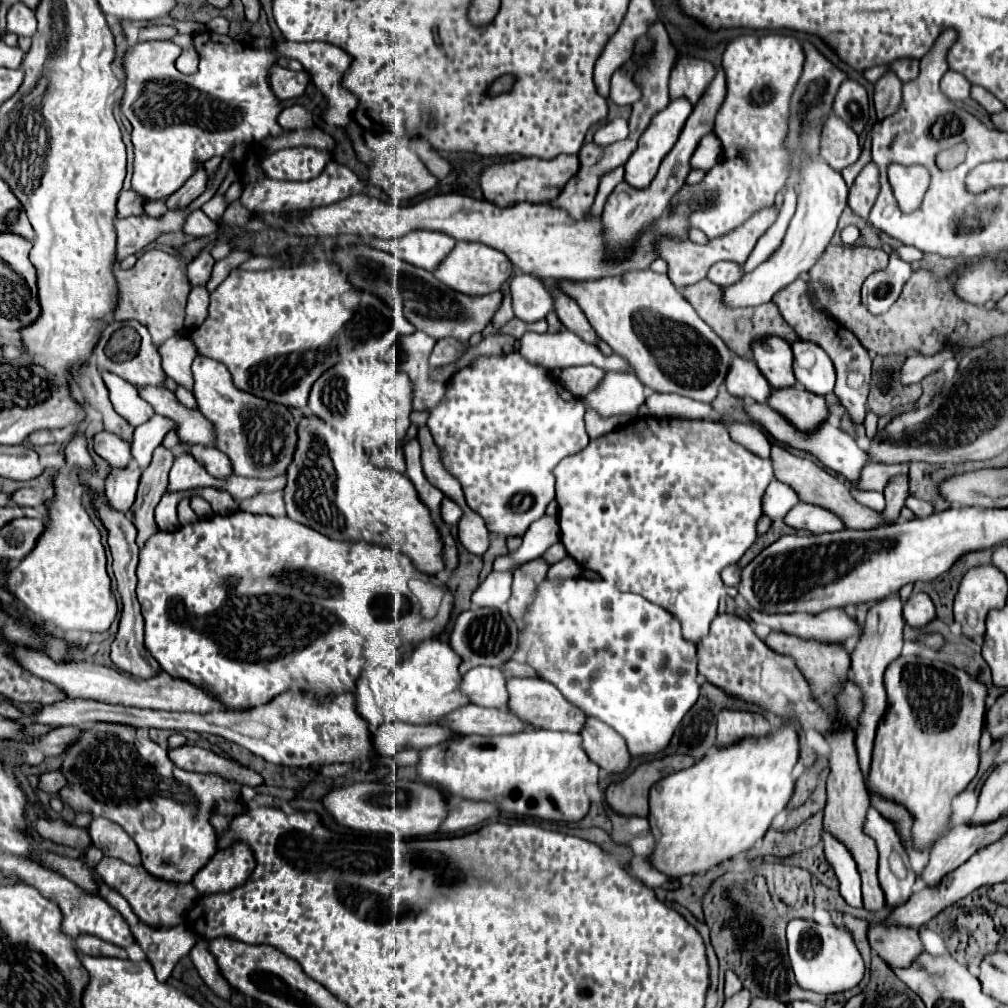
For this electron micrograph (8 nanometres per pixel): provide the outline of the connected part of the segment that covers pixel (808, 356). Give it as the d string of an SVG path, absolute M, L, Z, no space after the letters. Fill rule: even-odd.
M798 339L792 343L794 351L794 377L804 389L816 395L828 395L834 389L836 373L830 357L822 347L812 341Z

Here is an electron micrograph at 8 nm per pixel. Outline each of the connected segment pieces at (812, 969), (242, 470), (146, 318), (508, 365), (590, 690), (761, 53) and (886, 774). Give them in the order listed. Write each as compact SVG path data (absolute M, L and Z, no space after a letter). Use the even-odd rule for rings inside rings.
M794 919L788 925L788 955L796 975L796 983L802 989L816 991L822 995L842 993L856 987L864 977L864 961L856 949L852 935L844 927L818 925L814 921Z
M196 357L192 363L192 373L194 373L194 397L198 401L198 407L210 423L214 423L214 429L218 431L218 449L228 455L230 463L234 463L234 475L242 477L254 477L254 479L274 479L278 475L284 475L288 465L292 463L294 457L294 447L298 445L298 421L292 417L292 413L282 405L268 403L260 397L248 395L244 391L238 391L232 385L232 377L228 369L208 357Z
M216 235L196 239L184 247L180 257L172 257L160 249L150 249L146 251L132 269L124 271L118 269L114 271L114 277L118 279L118 307L114 309L114 319L124 321L124 319L136 319L142 325L146 325L154 345L160 345L162 341L174 337L182 327L184 327L184 307L186 299L190 293L190 283L186 277L186 267L188 263L196 257L196 253L208 243L214 241Z
M510 353L510 355L502 355L502 357L478 357L478 361L472 367L464 367L460 369L448 383L448 389L442 397L442 401L430 411L430 419L428 419L428 427L432 431L434 441L438 443L438 447L442 449L442 461L446 465L446 469L460 481L462 489L464 489L464 497L466 503L472 511L476 511L484 521L488 531L498 533L498 535L506 535L506 537L522 537L526 533L526 529L530 527L530 523L534 523L536 519L540 519L546 513L548 503L554 499L554 467L568 455L574 455L578 451L582 451L588 445L588 433L584 427L584 403L580 399L576 399L570 391L566 391L558 381L552 379L552 375L548 373L548 369L540 367L540 365L532 365L526 363L520 353Z
M544 579L534 603L524 613L520 631L524 661L532 665L542 679L556 685L562 695L586 715L598 717L616 729L626 739L632 757L664 751L678 723L698 699L696 645L682 639L680 623L662 607L640 595L622 593L608 581L566 579L560 583Z
M740 35L728 43L722 55L726 97L714 121L714 133L722 141L725 162L717 163L702 183L684 185L670 201L672 207L678 201L690 201L692 195L716 195L718 201L710 211L698 211L690 219L692 227L702 229L710 239L734 231L750 219L750 215L772 207L776 193L786 185L790 175L790 159L784 149L788 107L794 85L802 75L802 65L804 51L792 35Z
M900 655L886 673L888 709L878 725L870 787L914 815L918 851L932 847L950 823L950 803L978 771L978 741L984 729L986 687L938 659Z

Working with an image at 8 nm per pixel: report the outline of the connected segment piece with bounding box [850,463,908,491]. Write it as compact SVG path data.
M868 463L862 469L862 479L858 483L850 483L860 491L882 491L886 481L898 473L908 473L906 465L884 465L884 463Z

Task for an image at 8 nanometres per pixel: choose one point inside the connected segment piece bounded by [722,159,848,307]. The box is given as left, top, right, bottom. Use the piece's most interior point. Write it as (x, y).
(823, 195)

